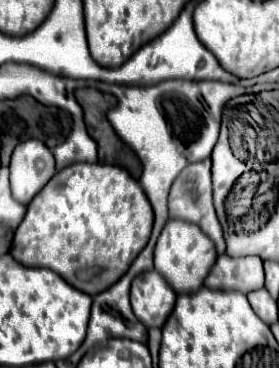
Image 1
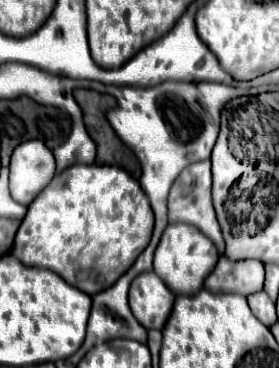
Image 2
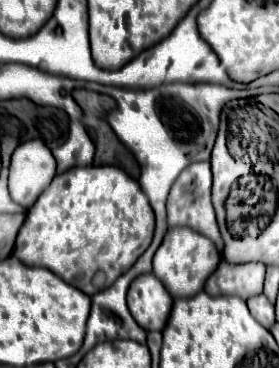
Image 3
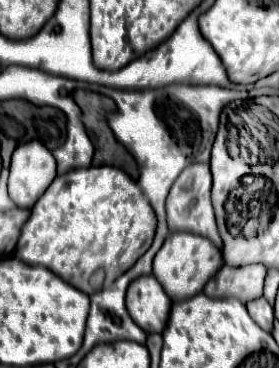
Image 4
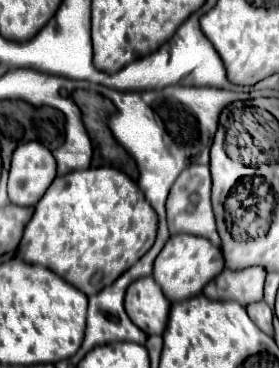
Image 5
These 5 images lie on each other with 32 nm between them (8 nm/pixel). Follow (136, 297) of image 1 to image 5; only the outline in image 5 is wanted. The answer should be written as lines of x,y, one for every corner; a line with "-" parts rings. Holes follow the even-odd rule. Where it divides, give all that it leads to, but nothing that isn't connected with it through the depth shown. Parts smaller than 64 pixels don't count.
152,276
140,278
128,286
124,308
128,318
132,318
132,322
148,336
160,336
168,324
170,302

